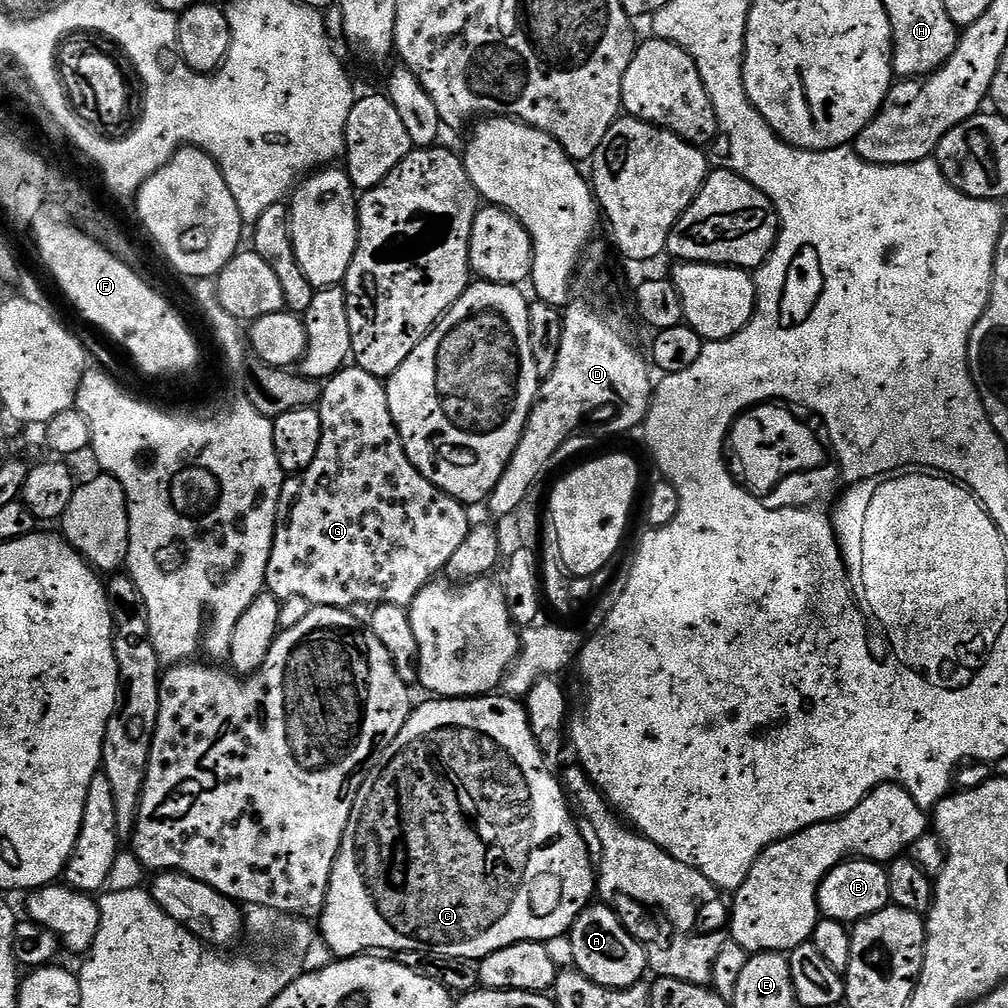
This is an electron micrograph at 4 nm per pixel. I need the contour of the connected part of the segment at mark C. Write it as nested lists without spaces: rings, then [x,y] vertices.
[[[507,694],[473,696],[463,700],[428,698],[425,704],[417,703],[413,707],[406,726],[398,730],[398,738],[390,742],[388,749],[376,761],[375,768],[366,778],[354,802],[340,853],[330,874],[326,902],[318,917],[319,935],[326,946],[330,946],[332,955],[336,958],[359,956],[373,950],[395,954],[408,945],[477,962],[506,946],[514,946],[527,940],[547,942],[563,936],[571,929],[572,923],[581,912],[593,903],[592,895],[596,892],[596,884],[598,885],[598,868],[594,863],[593,853],[592,856],[588,853],[589,841],[582,828],[580,833],[579,827],[581,825],[570,807],[569,797],[561,781],[547,768],[531,732],[528,711],[519,699]]]

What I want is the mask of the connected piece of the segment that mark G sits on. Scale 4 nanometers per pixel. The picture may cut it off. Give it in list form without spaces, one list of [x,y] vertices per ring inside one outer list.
[[[355,366],[341,368],[335,376],[328,377],[318,411],[322,418],[322,442],[318,442],[318,454],[314,454],[314,462],[310,462],[310,466],[305,472],[289,475],[285,479],[284,489],[280,495],[280,505],[276,511],[276,533],[264,579],[267,591],[281,602],[301,596],[314,606],[334,606],[335,608],[352,610],[355,609],[355,604],[368,604],[367,606],[393,604],[399,608],[407,609],[408,605],[414,602],[416,595],[431,580],[437,579],[447,569],[450,558],[454,558],[458,546],[462,546],[462,542],[466,542],[470,531],[469,509],[461,501],[455,500],[453,496],[447,496],[438,486],[431,484],[416,469],[414,462],[410,462],[400,437],[400,431],[396,429],[396,423],[390,414],[388,390],[381,377]]]

